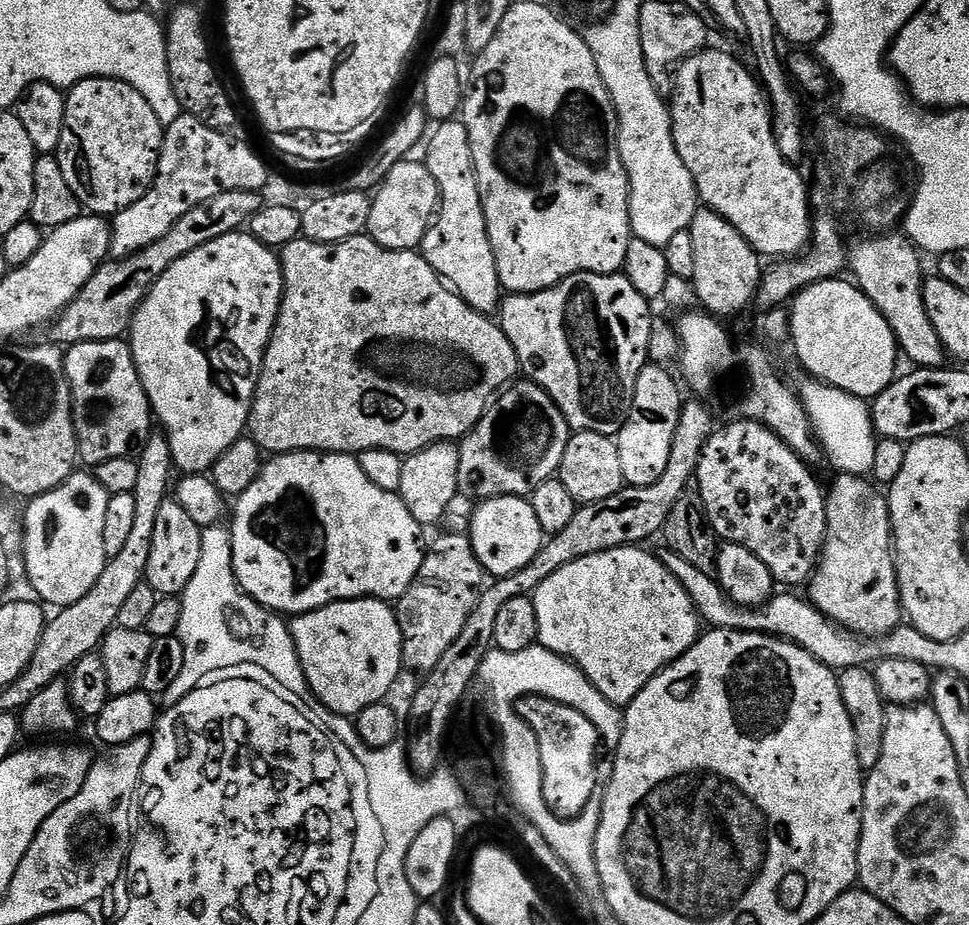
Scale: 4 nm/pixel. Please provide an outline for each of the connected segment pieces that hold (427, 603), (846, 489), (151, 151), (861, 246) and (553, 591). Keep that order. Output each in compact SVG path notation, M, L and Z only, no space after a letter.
M448 532L437 538L424 553L424 561L406 594L395 601L396 617L402 630L402 654L404 668L427 674L438 666L442 654L454 646L454 638L462 634L466 618L480 601L480 593L486 584L484 567L472 549L467 535Z
M843 474L835 477L832 489L829 487L826 492L824 505L826 506L826 534L824 535L824 547L820 550L820 558L811 580L806 585L807 599L815 608L828 620L833 620L839 628L844 628L847 632L855 632L857 636L887 636L888 633L896 629L902 622L902 609L900 606L900 591L896 581L896 557L892 547L892 523L888 517L888 502L885 493L871 479L863 476L845 476Z
M90 78L67 89L66 118L60 145L56 147L54 155L62 166L62 174L70 190L78 194L81 205L89 213L111 218L147 194L158 170L165 127L158 122L158 114L150 110L150 102L146 102L146 98L142 98L134 86L126 86L126 82L121 80Z
M888 232L885 234L876 234L874 238L866 238L849 249L849 271L853 272L853 279L866 294L868 298L875 304L875 308L879 310L886 322L889 322L890 328L894 330L897 347L899 351L911 361L910 364L915 367L922 368L941 368L947 361L947 353L937 337L937 331L934 330L926 314L922 266L918 258L919 251L916 246L911 243L905 235L896 235L896 232Z
M629 546L578 558L562 566L562 570L554 570L532 596L538 614L539 647L571 660L617 706L627 706L660 671L696 645L702 635L696 603L686 594L682 582L670 574L663 559L659 555L651 556L646 549Z

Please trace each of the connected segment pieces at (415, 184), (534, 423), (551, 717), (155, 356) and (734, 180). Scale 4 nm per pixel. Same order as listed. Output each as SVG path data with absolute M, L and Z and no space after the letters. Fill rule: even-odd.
M409 158L398 162L380 187L372 196L370 218L366 229L378 246L386 250L411 252L419 249L424 242L424 235L432 226L432 221L440 206L440 191L434 174L430 174L427 163Z
M524 378L503 389L488 405L480 421L467 436L459 441L458 458L459 495L471 502L492 500L495 496L527 497L542 482L559 473L562 454L566 454L570 429L562 410L531 380Z
M528 695L516 700L513 708L532 728L539 742L543 766L543 800L560 819L574 819L588 804L597 789L594 756L600 748L599 732L580 711L545 696Z
M241 230L222 234L222 238L214 238L214 242L206 242L206 246L198 246L198 250L190 250L190 254L178 258L178 262L174 262L174 266L170 266L170 270L166 270L166 274L162 274L162 278L158 278L158 282L154 282L154 286L138 306L130 329L132 357L148 400L152 403L155 419L158 421L159 427L160 424L164 427L161 428L163 435L167 436L170 442L173 465L181 473L207 473L218 462L218 458L222 458L222 454L226 454L226 450L230 450L230 446L234 446L234 442L245 435L248 418L252 415L252 399L264 365L264 352L268 349L283 297L284 267L280 264L280 256L273 249L258 242L258 238L254 238L251 232Z
M711 50L695 52L675 69L674 91L670 96L674 146L694 178L697 197L707 207L726 218L761 257L791 258L803 253L810 243L814 219L813 213L808 213L810 188L800 177L801 169L782 158L782 150L778 150L772 136L772 118L765 93L757 77L749 69L748 72L730 53Z

